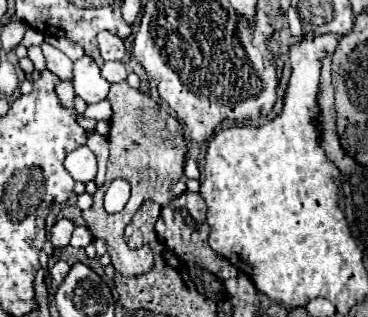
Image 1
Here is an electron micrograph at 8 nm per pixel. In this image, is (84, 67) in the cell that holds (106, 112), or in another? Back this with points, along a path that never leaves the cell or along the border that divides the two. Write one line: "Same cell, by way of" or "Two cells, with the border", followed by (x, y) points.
Two cells, with the border (88, 105), (99, 103), (100, 101), (102, 101), (102, 99), (107, 98)

